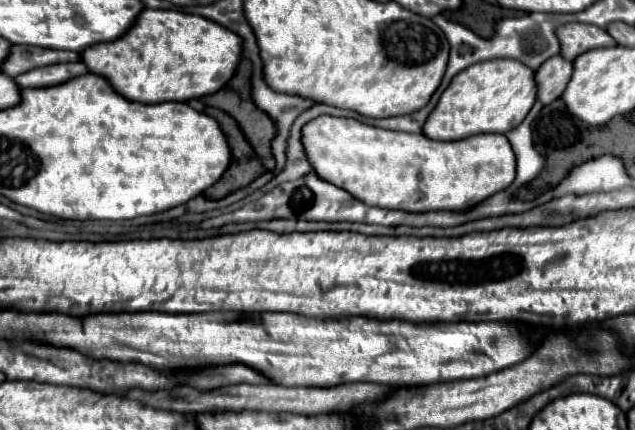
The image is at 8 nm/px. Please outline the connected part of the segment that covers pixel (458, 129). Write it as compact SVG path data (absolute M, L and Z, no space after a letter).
M518 60L480 62L476 66L470 66L468 70L462 70L452 80L452 84L444 90L438 106L434 108L428 122L424 124L424 134L428 134L428 138L436 138L436 140L460 140L460 138L468 138L468 136L474 136L474 134L480 134L480 132L506 134L526 118L526 114L530 112L534 102L536 102L534 70L530 70L528 66L524 66Z

